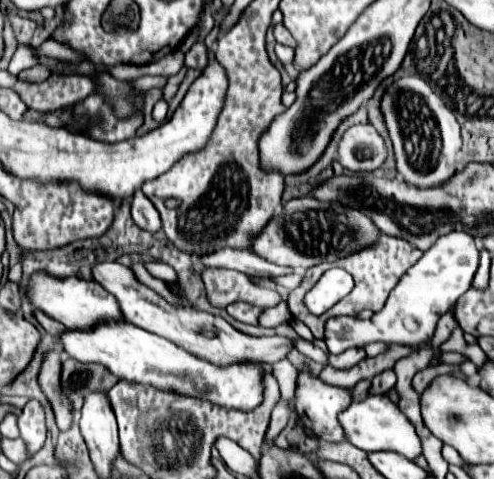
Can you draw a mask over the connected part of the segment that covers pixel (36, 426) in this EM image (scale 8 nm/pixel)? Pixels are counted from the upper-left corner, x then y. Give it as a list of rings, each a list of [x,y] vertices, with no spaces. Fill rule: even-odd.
[[[36,399],[26,403],[22,415],[18,417],[18,427],[20,437],[30,445],[30,455],[36,453],[46,441],[46,413]]]

